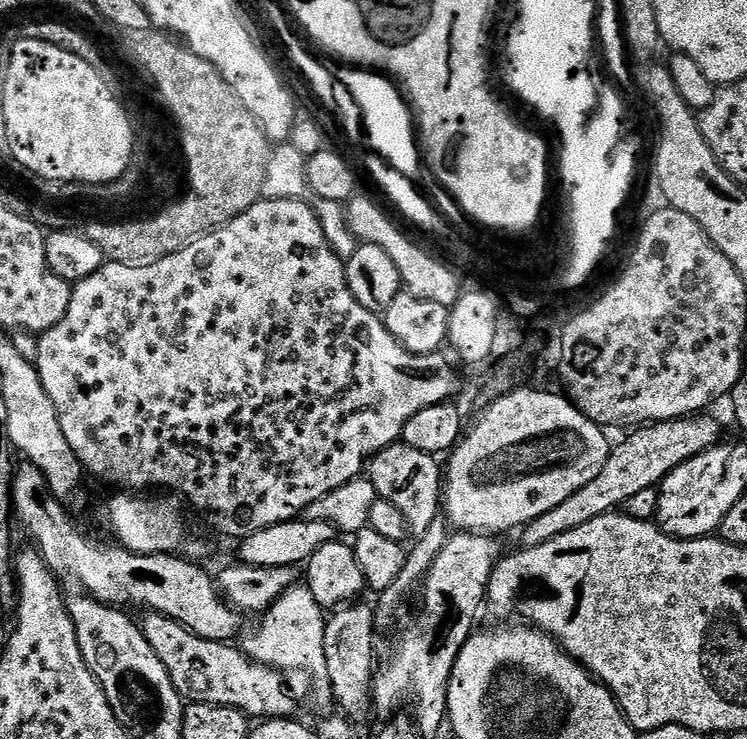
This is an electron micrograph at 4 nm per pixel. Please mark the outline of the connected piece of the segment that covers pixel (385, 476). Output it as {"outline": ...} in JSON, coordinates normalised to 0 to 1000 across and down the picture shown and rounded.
{"outline":[[[531,598],[498,618],[490,633],[490,644],[498,651],[507,675],[527,679],[527,685],[538,690],[546,719],[553,727],[561,728],[570,723],[570,717],[576,717],[576,706],[590,697],[592,628],[585,618],[565,609],[554,609],[554,604],[548,601]]]}

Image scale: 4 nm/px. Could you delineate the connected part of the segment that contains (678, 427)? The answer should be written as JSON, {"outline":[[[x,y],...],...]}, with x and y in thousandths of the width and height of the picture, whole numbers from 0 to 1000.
{"outline":[[[953,560],[918,563],[913,568],[881,568],[853,578],[830,602],[818,608],[811,628],[801,643],[779,663],[763,668],[758,679],[742,685],[742,690],[731,690],[720,701],[715,701],[700,716],[700,740],[714,742],[747,728],[747,723],[758,723],[763,717],[774,717],[774,712],[784,712],[795,701],[809,698],[821,690],[830,690],[839,683],[849,668],[866,660],[878,660],[889,654],[889,648],[908,631],[924,625],[934,614],[957,606],[965,599],[964,574]]]}

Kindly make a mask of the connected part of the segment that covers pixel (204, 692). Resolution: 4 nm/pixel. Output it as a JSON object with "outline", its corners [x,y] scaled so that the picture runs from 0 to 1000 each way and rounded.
{"outline":[[[194,834],[198,835],[190,839],[190,848],[195,869],[201,869],[217,901],[222,901],[233,928],[248,949],[303,955],[333,972],[386,972],[395,965],[391,962],[396,958],[396,947],[380,927],[382,916],[368,904],[343,897],[309,870],[265,863],[226,834]]]}

